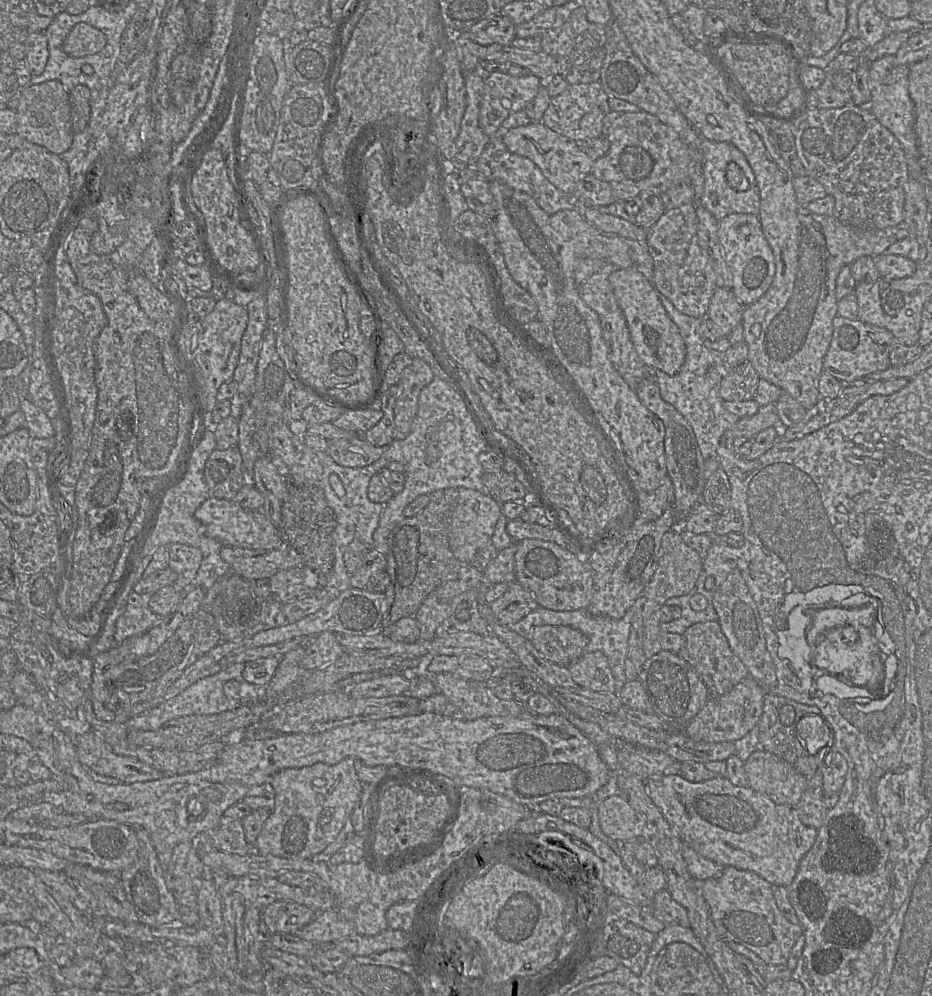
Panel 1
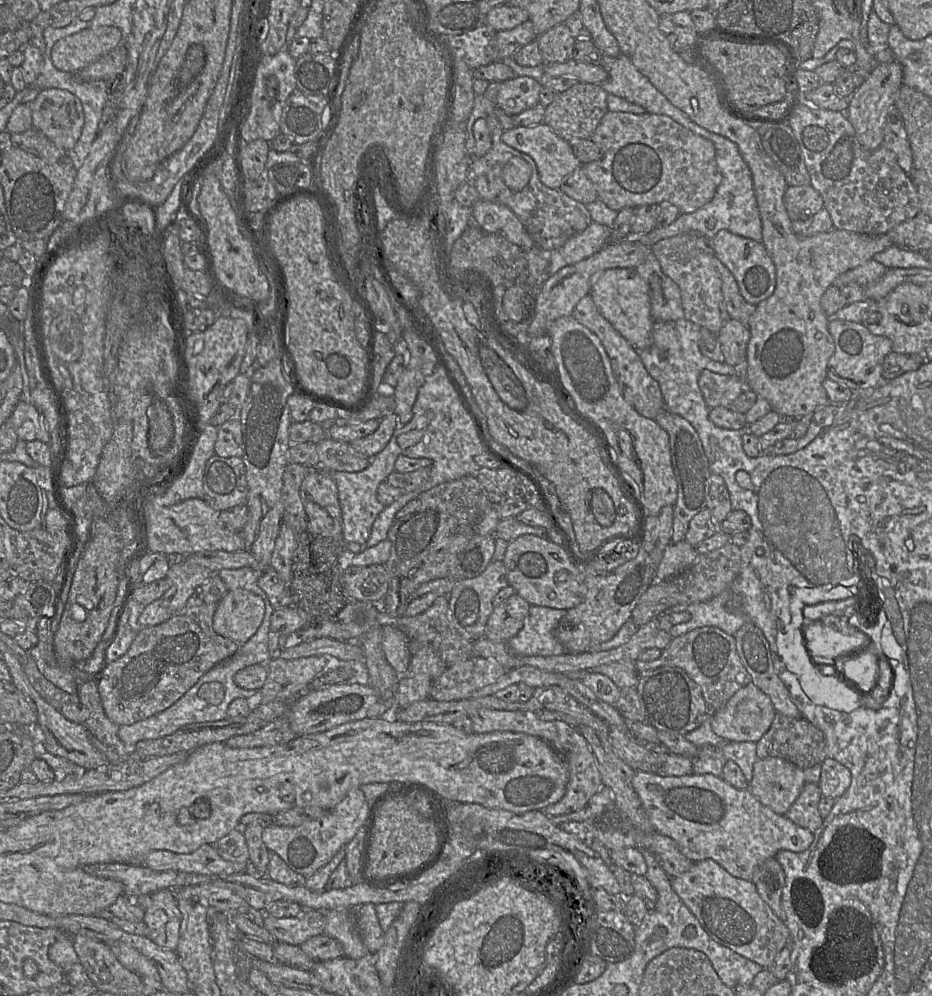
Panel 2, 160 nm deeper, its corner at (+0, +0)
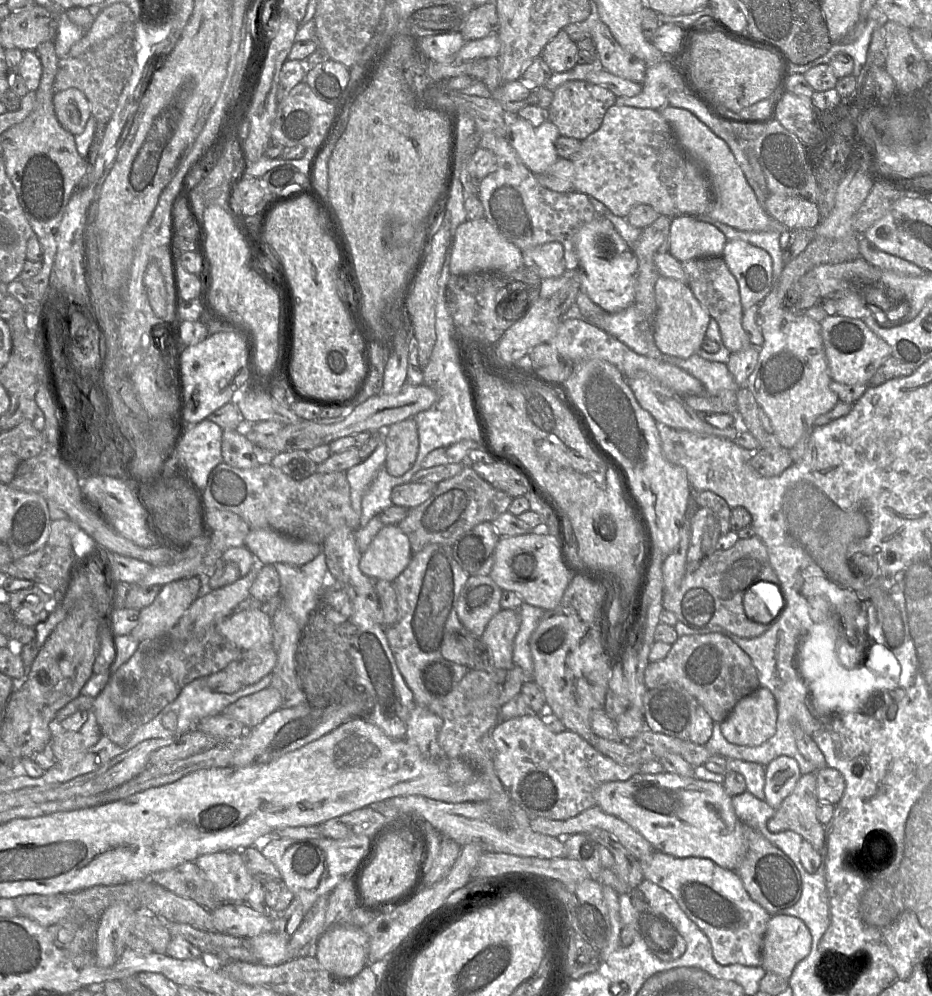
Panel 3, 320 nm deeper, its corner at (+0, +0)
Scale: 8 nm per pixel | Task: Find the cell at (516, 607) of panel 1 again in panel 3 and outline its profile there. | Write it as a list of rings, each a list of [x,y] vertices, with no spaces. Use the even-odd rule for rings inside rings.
[[[501,609],[486,625],[479,637],[486,647],[496,669],[513,667],[512,650],[520,626],[517,609]]]

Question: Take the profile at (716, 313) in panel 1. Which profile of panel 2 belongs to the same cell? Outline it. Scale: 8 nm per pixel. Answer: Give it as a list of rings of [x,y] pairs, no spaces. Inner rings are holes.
[[[730,318],[725,322],[717,338],[727,364],[735,366],[747,359],[747,345],[750,340],[750,331],[747,325]]]

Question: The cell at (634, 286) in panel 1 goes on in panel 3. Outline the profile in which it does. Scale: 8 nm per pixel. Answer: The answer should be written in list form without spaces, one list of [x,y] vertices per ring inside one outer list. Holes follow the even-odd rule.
[[[596,216],[573,233],[572,242],[579,261],[581,290],[607,313],[619,312],[633,304],[638,261],[613,224],[603,216]]]

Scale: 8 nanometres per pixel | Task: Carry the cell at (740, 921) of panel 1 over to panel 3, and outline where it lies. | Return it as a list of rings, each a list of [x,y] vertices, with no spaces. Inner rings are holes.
[[[659,851],[640,859],[644,879],[667,890],[686,915],[702,930],[710,941],[714,959],[721,965],[741,964],[761,966],[762,949],[767,924],[772,917],[746,891],[740,877],[707,858],[675,858]]]

